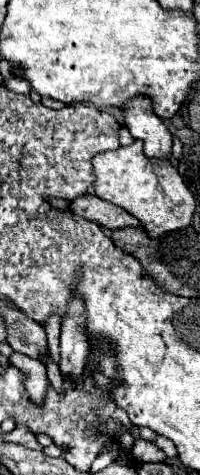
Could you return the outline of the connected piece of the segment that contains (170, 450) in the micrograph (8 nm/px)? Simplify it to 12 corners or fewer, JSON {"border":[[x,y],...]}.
{"border":[[157,436],[153,442],[168,458],[178,456],[171,440]]}

